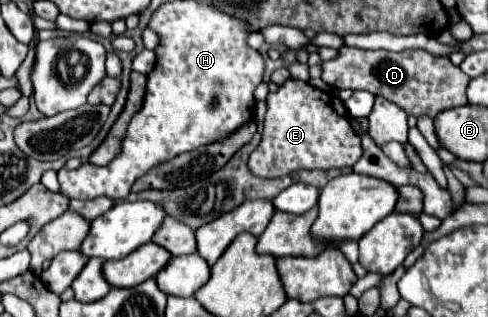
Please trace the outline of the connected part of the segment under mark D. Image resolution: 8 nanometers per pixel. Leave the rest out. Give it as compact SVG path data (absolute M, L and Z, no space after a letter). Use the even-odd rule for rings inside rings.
M341 46L339 56L329 62L323 62L321 66L323 66L323 80L329 86L367 90L375 96L387 98L389 102L397 104L411 116L427 114L435 118L443 110L467 104L465 88L471 78L447 56L433 56L425 50L387 52L387 50L361 50Z

